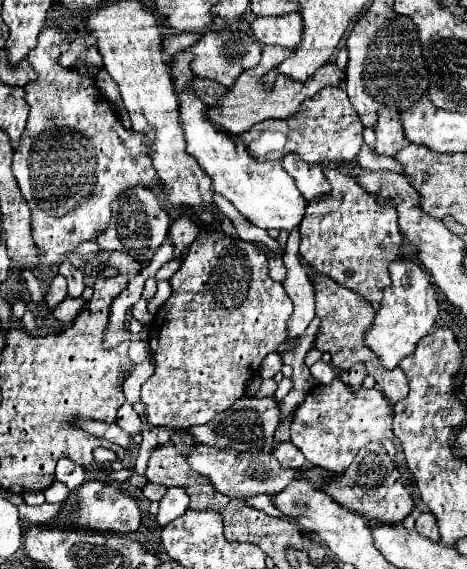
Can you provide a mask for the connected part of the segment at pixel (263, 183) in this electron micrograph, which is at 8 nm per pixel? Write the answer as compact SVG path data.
M180 51L170 61L174 89L180 99L180 123L184 129L184 137L188 139L188 153L196 157L198 165L210 175L214 191L226 197L252 225L266 231L276 229L292 233L302 223L308 205L306 199L300 195L296 183L284 171L280 161L260 163L252 159L252 155L248 155L248 149L244 147L244 143L240 143L240 139L236 139L234 135L224 135L224 131L216 131L216 127L212 127L212 123L204 119L204 111L208 111L208 107L190 91L190 61L192 55L188 55L186 51Z

